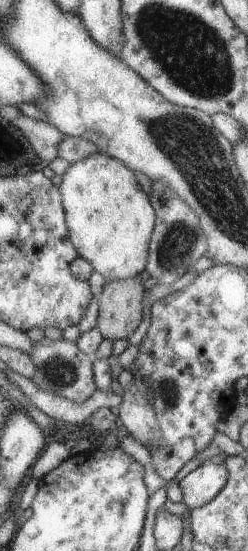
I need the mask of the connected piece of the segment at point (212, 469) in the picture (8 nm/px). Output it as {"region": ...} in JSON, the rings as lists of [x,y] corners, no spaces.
{"region":[[[206,461],[180,480],[183,502],[191,509],[202,507],[212,501],[226,485],[229,471],[225,464]]]}

